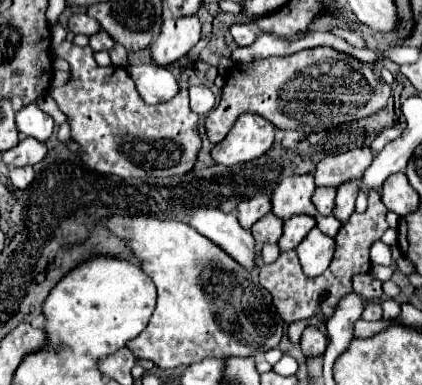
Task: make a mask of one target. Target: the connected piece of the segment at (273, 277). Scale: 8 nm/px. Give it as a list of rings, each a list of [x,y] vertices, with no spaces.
[[[371,189],[367,211],[359,213],[359,215],[353,215],[349,219],[349,223],[345,223],[339,229],[339,233],[335,237],[337,249],[335,249],[333,261],[329,265],[329,273],[323,273],[321,277],[313,277],[313,279],[305,277],[305,273],[301,271],[301,265],[299,265],[299,259],[297,259],[295,251],[281,253],[281,257],[275,263],[263,265],[259,269],[259,283],[271,295],[275,295],[275,307],[277,307],[279,315],[287,323],[293,323],[293,321],[299,321],[299,319],[307,319],[311,315],[327,315],[327,317],[333,315],[333,311],[335,311],[337,303],[341,301],[341,297],[353,291],[351,289],[353,273],[365,273],[365,271],[371,269],[369,249],[387,231],[385,215],[387,215],[387,207],[383,205],[379,193],[375,189]]]

